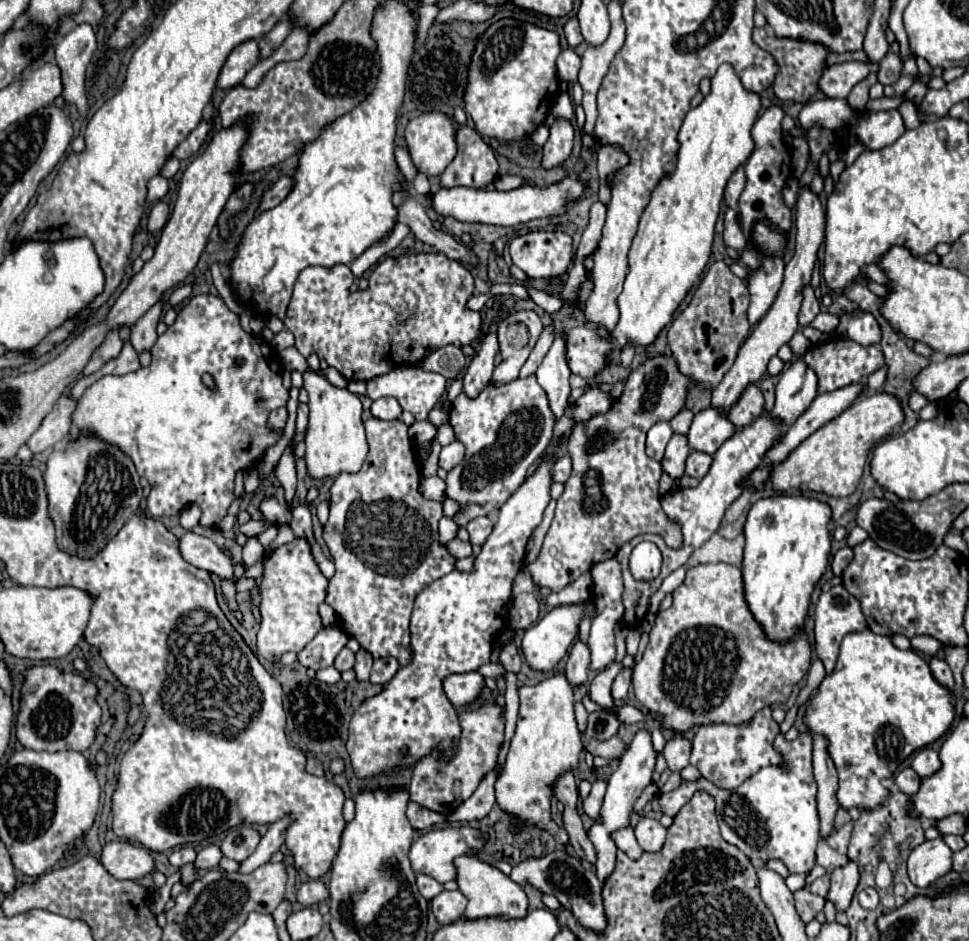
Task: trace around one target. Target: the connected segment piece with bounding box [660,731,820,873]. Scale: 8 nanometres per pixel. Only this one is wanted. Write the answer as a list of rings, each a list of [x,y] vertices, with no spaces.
[[[780,733],[774,747],[782,753],[786,769],[764,767],[748,777],[736,789],[718,789],[708,779],[682,781],[674,791],[660,795],[660,807],[674,817],[678,809],[694,795],[694,791],[708,791],[716,799],[716,815],[722,837],[744,851],[754,861],[780,859],[790,873],[808,873],[816,865],[816,845],[820,841],[820,821],[816,811],[816,781],[812,775],[812,735],[800,733],[794,741],[786,741]]]

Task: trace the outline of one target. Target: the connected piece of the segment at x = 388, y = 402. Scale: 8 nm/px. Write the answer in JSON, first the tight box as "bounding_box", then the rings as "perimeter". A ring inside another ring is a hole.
{"bounding_box":[372,397,402,419],"perimeter":[[[382,397],[372,403],[372,415],[378,419],[398,419],[402,415],[402,407],[394,397]]]}

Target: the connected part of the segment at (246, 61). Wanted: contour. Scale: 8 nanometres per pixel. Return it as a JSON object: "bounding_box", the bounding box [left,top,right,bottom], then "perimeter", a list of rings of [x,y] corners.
{"bounding_box":[218,39,260,89],"perimeter":[[[254,39],[250,41],[244,41],[242,45],[238,45],[228,61],[224,63],[222,71],[220,71],[220,77],[218,77],[218,87],[222,89],[230,89],[238,83],[242,83],[242,79],[246,77],[246,73],[260,61],[260,47]]]}

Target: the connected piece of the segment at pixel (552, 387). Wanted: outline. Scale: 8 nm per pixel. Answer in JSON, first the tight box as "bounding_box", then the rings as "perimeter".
{"bounding_box":[536,335,570,419],"perimeter":[[[556,335],[556,341],[552,343],[548,355],[544,357],[542,365],[536,371],[538,383],[548,395],[550,409],[554,413],[554,419],[562,419],[566,409],[570,407],[570,369],[564,359],[564,337]]]}

